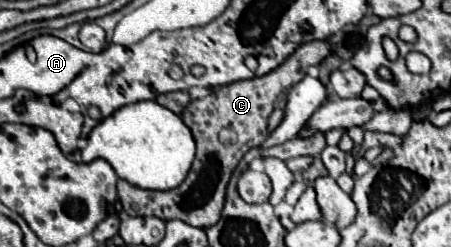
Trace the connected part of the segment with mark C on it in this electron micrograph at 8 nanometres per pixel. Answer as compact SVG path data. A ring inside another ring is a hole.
M326 41L302 43L274 71L262 77L218 87L204 99L190 101L182 113L182 121L188 125L196 141L196 159L192 163L190 173L176 189L170 189L170 191L146 191L120 179L118 199L124 211L128 215L152 215L162 221L180 219L200 229L206 229L218 223L224 207L224 199L226 199L226 187L234 167L240 163L246 151L250 151L252 147L260 147L268 137L268 117L274 111L274 101L284 91L288 91L294 83L298 83L306 75L306 69L310 65L318 65L326 55L330 55L330 45ZM224 129L232 131L232 139L220 137Z

